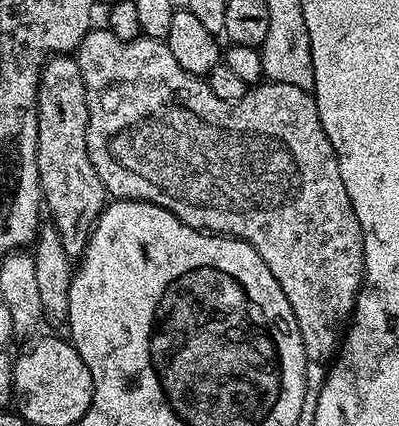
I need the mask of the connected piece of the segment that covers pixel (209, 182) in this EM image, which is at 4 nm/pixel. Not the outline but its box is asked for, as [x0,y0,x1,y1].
[75,28,365,363]

